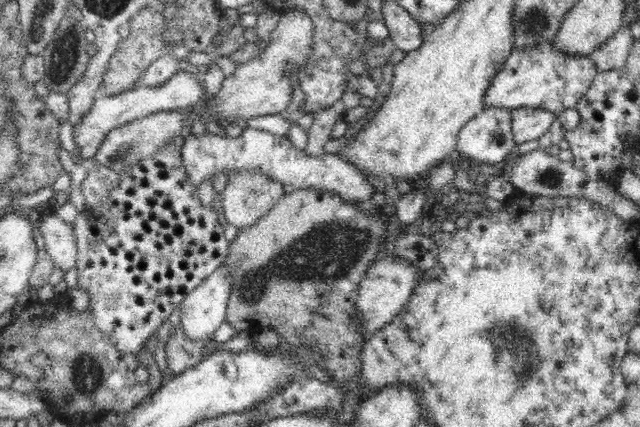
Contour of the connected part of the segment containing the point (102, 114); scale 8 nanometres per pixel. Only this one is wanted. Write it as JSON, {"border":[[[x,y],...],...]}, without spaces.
{"border":[[[178,69],[174,76],[170,77],[164,84],[144,87],[136,86],[127,91],[122,91],[117,95],[102,96],[99,95],[92,106],[91,112],[82,119],[78,126],[74,127],[74,141],[82,153],[84,165],[88,166],[88,162],[94,160],[94,156],[100,148],[101,142],[106,138],[106,135],[115,128],[123,124],[132,122],[136,119],[142,119],[149,115],[154,115],[158,112],[166,112],[168,110],[187,110],[195,105],[206,95],[205,87],[198,80],[196,72],[190,73],[186,70]]]}

